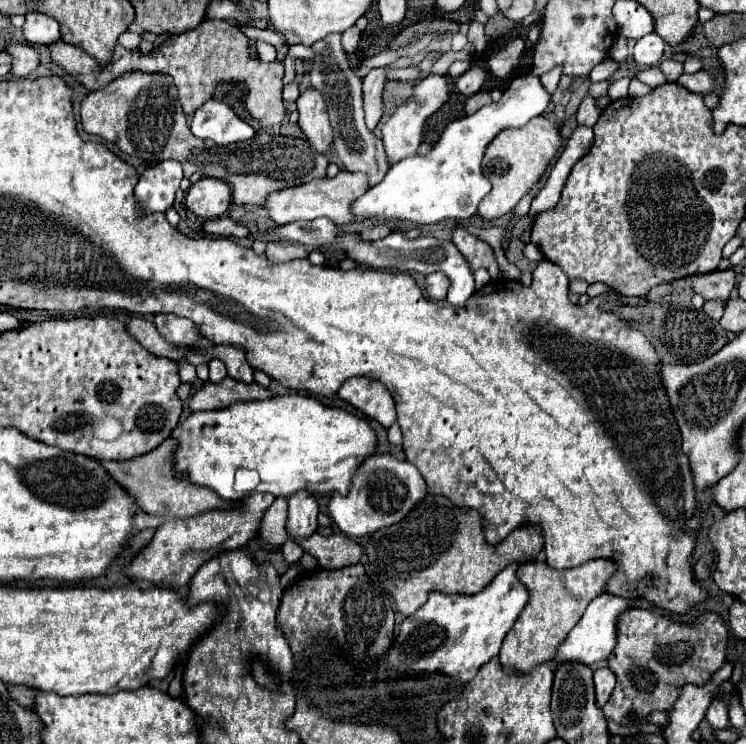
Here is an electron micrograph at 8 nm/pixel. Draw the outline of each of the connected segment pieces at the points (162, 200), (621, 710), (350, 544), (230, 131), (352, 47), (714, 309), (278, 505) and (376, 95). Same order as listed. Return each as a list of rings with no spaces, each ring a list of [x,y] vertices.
[[[175,160],[159,162],[147,168],[139,184],[135,186],[135,196],[139,200],[141,212],[167,212],[173,206],[175,192],[183,180],[183,168]]]
[[[629,608],[619,616],[617,644],[607,658],[617,684],[603,708],[605,716],[613,718],[619,726],[631,726],[629,712],[645,718],[651,710],[669,710],[687,682],[701,686],[725,664],[727,640],[729,630],[715,612],[699,616],[693,624],[681,624],[651,610]]]
[[[313,534],[309,538],[297,540],[297,544],[317,558],[321,568],[343,568],[349,564],[357,564],[361,558],[361,548],[357,542],[347,538],[345,534],[333,534],[333,536],[321,536]]]
[[[215,96],[197,108],[191,118],[191,132],[197,138],[213,140],[215,144],[233,144],[249,140],[255,134],[253,126],[243,122],[225,100]]]
[[[356,25],[342,33],[342,45],[347,53],[352,54],[358,50],[361,35],[362,31]]]
[[[715,300],[715,302],[705,302],[705,312],[711,316],[711,318],[715,318],[715,320],[719,320],[721,316],[723,316],[723,310],[725,310],[725,302],[721,302],[721,300]]]
[[[277,498],[263,514],[261,518],[261,526],[259,526],[259,536],[263,540],[267,540],[269,544],[281,546],[287,542],[289,534],[285,528],[287,522],[287,500],[285,498]]]
[[[373,68],[363,78],[363,110],[367,128],[373,132],[383,114],[383,86],[387,68]]]

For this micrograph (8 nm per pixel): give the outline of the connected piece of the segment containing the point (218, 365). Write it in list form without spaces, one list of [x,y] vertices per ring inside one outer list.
[[[211,360],[211,362],[209,362],[209,380],[211,380],[211,382],[219,382],[219,380],[223,380],[225,376],[227,376],[225,364],[223,364],[221,360]]]

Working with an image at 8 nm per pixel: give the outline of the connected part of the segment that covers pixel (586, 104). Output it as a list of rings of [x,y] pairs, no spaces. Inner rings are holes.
[[[585,96],[579,110],[577,110],[577,124],[579,126],[593,126],[599,118],[601,110],[595,106],[595,98],[591,96]]]

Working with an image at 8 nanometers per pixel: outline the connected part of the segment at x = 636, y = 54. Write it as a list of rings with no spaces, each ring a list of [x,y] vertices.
[[[651,32],[645,38],[637,40],[637,44],[633,48],[633,60],[641,68],[655,66],[661,60],[661,56],[663,56],[663,48],[665,48],[663,38],[657,36],[655,32]]]

